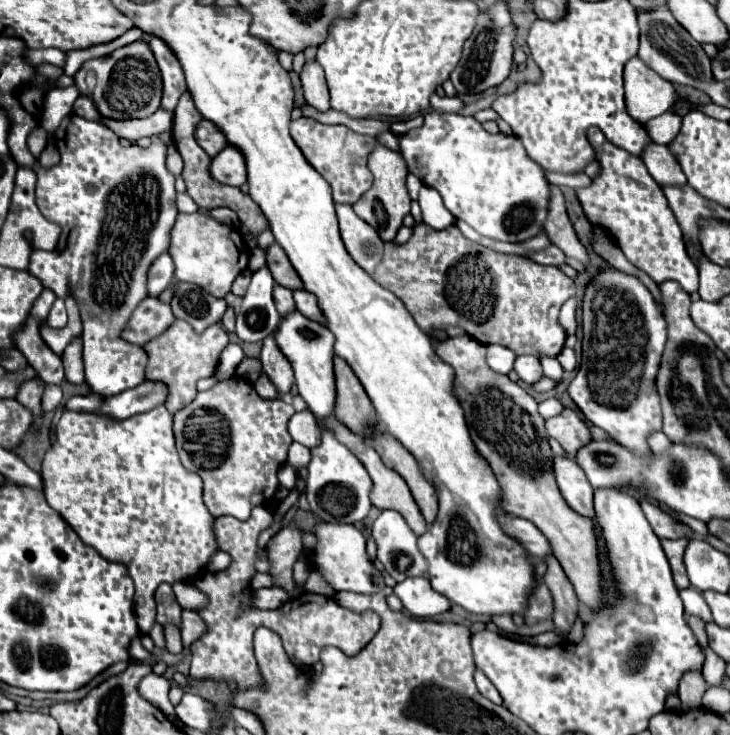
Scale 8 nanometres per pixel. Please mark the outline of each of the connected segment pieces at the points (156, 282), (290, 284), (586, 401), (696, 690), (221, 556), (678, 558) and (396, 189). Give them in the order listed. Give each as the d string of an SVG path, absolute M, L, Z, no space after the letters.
M161 254L151 270L149 270L149 296L159 296L171 282L173 282L173 258L169 258L169 254Z
M271 244L267 248L267 266L275 278L275 282L279 286L285 286L289 290L301 290L301 278L299 274L293 270L287 254L281 250L281 246Z
M605 268L585 290L583 300L583 356L581 368L569 384L569 396L581 408L585 418L605 430L621 446L629 448L637 456L649 456L651 448L647 438L661 430L661 408L655 388L655 374L667 340L665 318L657 308L651 292L629 274L615 268Z
M697 670L685 672L679 682L679 690L677 690L683 710L687 712L687 710L701 708L701 696L705 690L707 690L707 682L701 672L697 672Z
M215 552L215 556L213 556L213 560L211 560L211 564L207 566L207 570L209 572L221 572L221 570L225 570L227 566L231 564L231 556L227 554L227 552Z
M663 538L663 550L667 554L667 560L671 564L671 572L673 572L673 580L679 588L689 588L689 580L687 580L687 572L683 566L683 552L687 546L689 538L677 538L677 540L667 540Z
M375 140L375 148L369 154L369 168L375 176L373 186L353 204L353 210L367 222L371 224L385 242L391 242L399 230L399 226L403 224L403 218L409 214L409 192L405 186L405 178L407 178L407 166L405 160L401 158L401 152L391 150L387 146L383 146L379 140Z

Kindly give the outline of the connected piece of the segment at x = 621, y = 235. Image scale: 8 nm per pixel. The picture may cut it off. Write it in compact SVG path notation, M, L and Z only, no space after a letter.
M589 128L587 138L597 150L597 160L601 164L601 174L593 180L593 184L589 188L577 190L577 198L581 200L587 218L593 224L601 222L609 236L617 240L617 246L623 250L627 260L647 272L657 284L665 280L677 280L687 293L697 291L698 269L685 250L685 242L676 243L681 240L680 236L683 238L683 234L679 232L679 224L661 186L651 178L643 160L611 144L599 128Z

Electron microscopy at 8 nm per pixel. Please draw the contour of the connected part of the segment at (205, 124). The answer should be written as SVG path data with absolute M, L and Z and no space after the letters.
M201 120L197 130L195 130L195 140L199 142L199 146L213 158L217 156L225 146L227 146L227 138L225 134L209 120Z

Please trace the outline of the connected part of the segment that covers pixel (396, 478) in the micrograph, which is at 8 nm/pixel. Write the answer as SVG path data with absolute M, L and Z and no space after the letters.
M335 418L323 422L323 426L329 426L329 428L335 432L335 436L337 436L349 450L353 450L353 454L365 464L365 468L367 468L367 472L369 472L369 476L371 476L371 480L373 480L373 492L371 492L371 502L373 502L373 506L377 506L377 508L381 508L381 510L385 510L385 508L397 510L397 512L405 518L405 522L409 524L409 528L411 528L417 536L425 534L427 524L425 524L425 520L421 518L421 512L419 512L419 508L417 508L417 504L415 504L415 500L413 500L413 496L411 496L411 492L409 492L409 486L405 484L405 480L403 480L395 470L387 468L387 466L381 462L381 456L373 450L373 446L371 446L369 442L365 442L361 436L353 434L349 428L345 428L345 426L343 426L341 422L337 422Z

